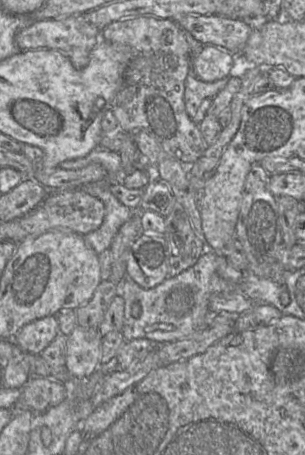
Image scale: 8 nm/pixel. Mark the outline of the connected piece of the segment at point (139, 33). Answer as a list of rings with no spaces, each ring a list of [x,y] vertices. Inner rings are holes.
[[[139,16],[110,23],[100,30],[100,39],[129,45],[136,52],[124,71],[122,86],[110,108],[119,127],[125,132],[146,131],[165,153],[183,162],[190,171],[191,164],[209,145],[185,109],[185,80],[191,52],[185,30],[172,19]]]

